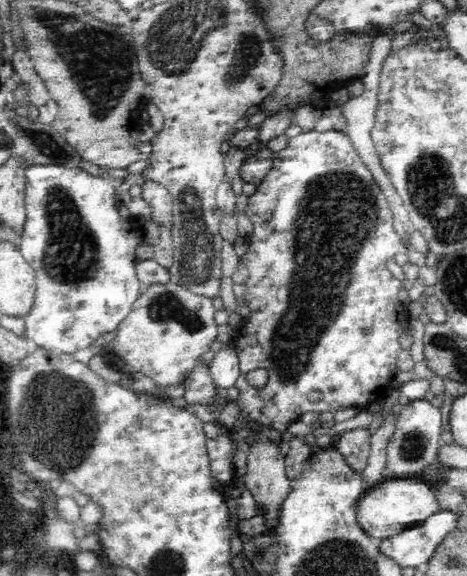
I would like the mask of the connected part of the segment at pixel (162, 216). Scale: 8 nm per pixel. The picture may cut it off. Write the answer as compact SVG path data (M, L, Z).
M146 180L141 187L141 196L152 208L151 219L159 225L170 227L173 223L173 198L170 191L152 180Z

